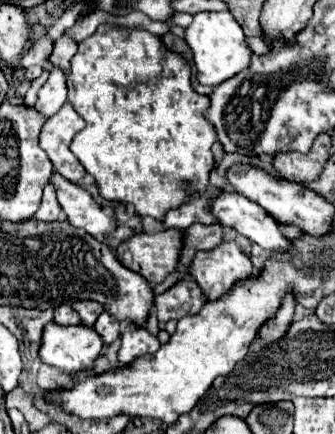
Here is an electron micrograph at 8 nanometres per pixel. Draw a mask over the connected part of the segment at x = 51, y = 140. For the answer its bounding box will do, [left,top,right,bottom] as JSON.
[39,102,87,182]

